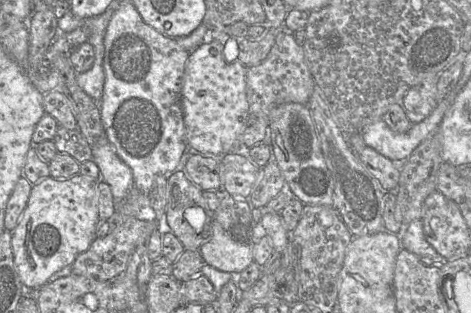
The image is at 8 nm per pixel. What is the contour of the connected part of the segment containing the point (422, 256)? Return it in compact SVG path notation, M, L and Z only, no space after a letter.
M416 219L409 224L401 239L401 245L425 265L439 265L448 261L427 242L421 219Z

